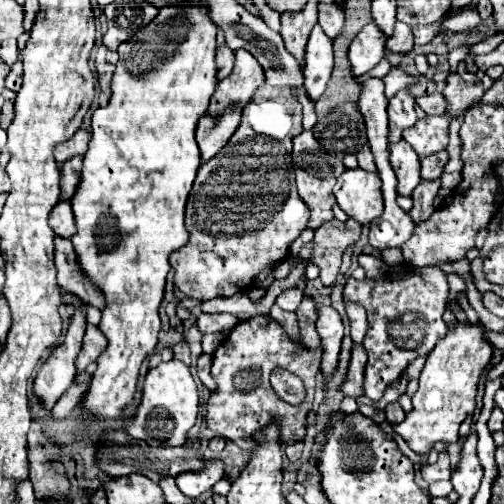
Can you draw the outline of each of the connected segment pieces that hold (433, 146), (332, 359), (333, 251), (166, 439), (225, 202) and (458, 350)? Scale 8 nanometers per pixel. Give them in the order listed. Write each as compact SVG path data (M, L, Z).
M426 116L414 126L404 130L404 140L416 150L420 158L444 150L448 146L448 124L450 118L444 116Z
M316 302L316 330L322 340L322 372L324 378L336 368L338 354L340 354L340 342L344 336L344 326L340 314L332 306L324 306L322 302Z
M332 218L330 222L324 222L318 230L314 230L314 250L312 250L310 258L304 258L302 262L296 262L294 258L286 258L286 260L292 264L292 270L290 270L290 274L286 276L284 284L282 284L282 280L274 280L274 282L270 284L270 288L266 290L264 298L268 300L268 306L272 306L272 304L276 302L276 298L278 298L278 294L280 294L282 290L294 288L294 286L302 280L304 270L306 270L306 266L308 266L308 264L316 264L316 266L320 268L320 280L322 280L326 286L332 286L332 284L336 282L336 276L338 276L338 270L340 270L342 252L344 252L350 244L358 242L358 238L360 238L360 228L362 228L362 226L360 226L360 222L356 222L354 218L348 218L344 224L342 224L340 220L336 220L336 218Z
M180 360L160 362L145 376L142 402L136 410L132 424L128 426L128 434L138 440L162 440L162 442L148 442L148 444L182 446L186 442L188 430L196 422L196 416L198 416L198 390L190 366Z
M264 84L244 106L242 122L228 144L198 168L198 176L186 206L186 228L190 230L190 242L170 254L170 264L176 272L174 284L184 296L204 302L216 296L230 296L248 290L256 274L266 264L278 264L288 256L288 246L302 234L310 218L310 210L298 196L294 172L290 170L292 138L300 132L302 106L298 106L294 94L290 94L286 88Z
M454 322L448 326L446 336L428 354L426 364L418 378L418 392L412 396L414 410L406 414L406 420L396 424L400 434L416 454L428 454L434 442L456 442L462 420L474 412L474 398L480 378L492 368L494 348L486 340L486 328L482 322Z

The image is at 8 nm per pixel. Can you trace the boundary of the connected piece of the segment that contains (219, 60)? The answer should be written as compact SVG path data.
M226 46L216 50L216 64L218 64L218 72L216 72L216 80L222 80L230 74L232 66L234 66L234 52Z

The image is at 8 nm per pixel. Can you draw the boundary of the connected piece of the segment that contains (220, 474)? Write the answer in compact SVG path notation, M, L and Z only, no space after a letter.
M206 460L204 468L194 472L182 472L176 478L176 486L188 498L198 498L208 492L220 478L224 478L226 466L222 460Z

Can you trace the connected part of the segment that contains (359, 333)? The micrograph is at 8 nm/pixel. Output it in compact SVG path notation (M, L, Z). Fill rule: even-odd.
M346 300L344 308L346 308L346 316L350 320L350 336L352 336L352 340L362 342L362 338L366 334L366 310L360 304L352 302L352 300Z

